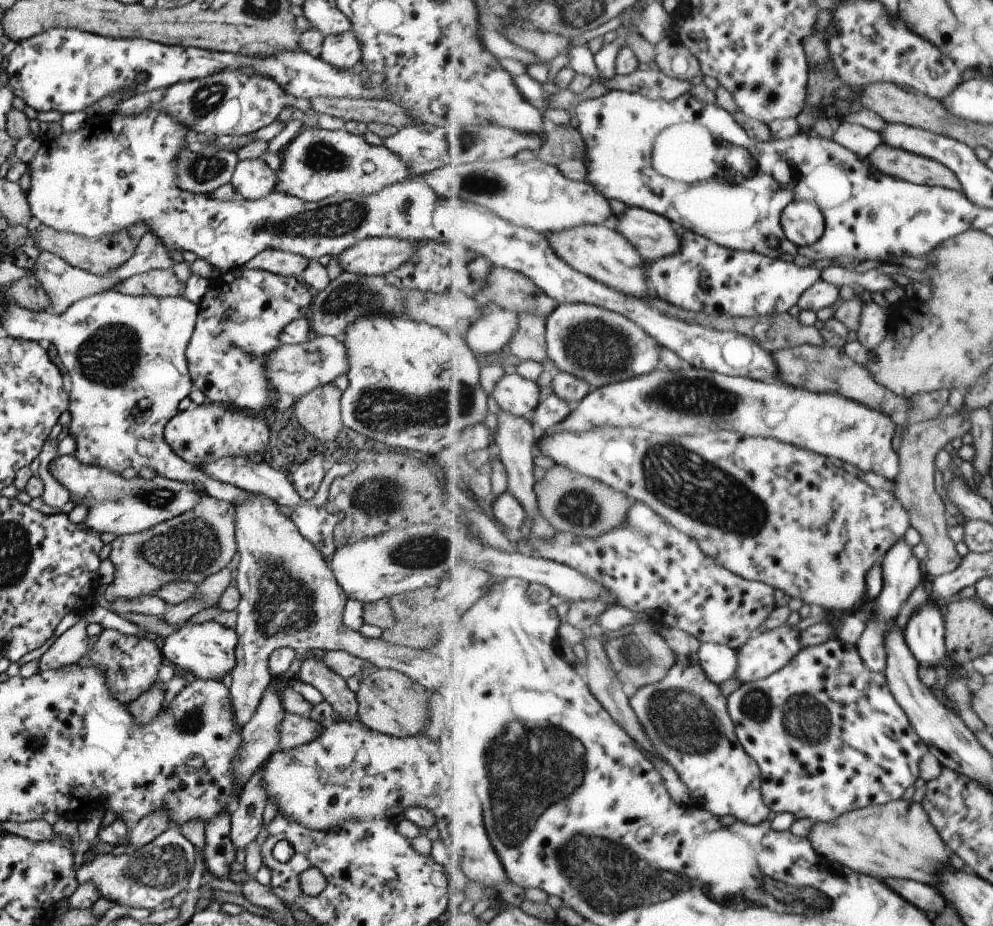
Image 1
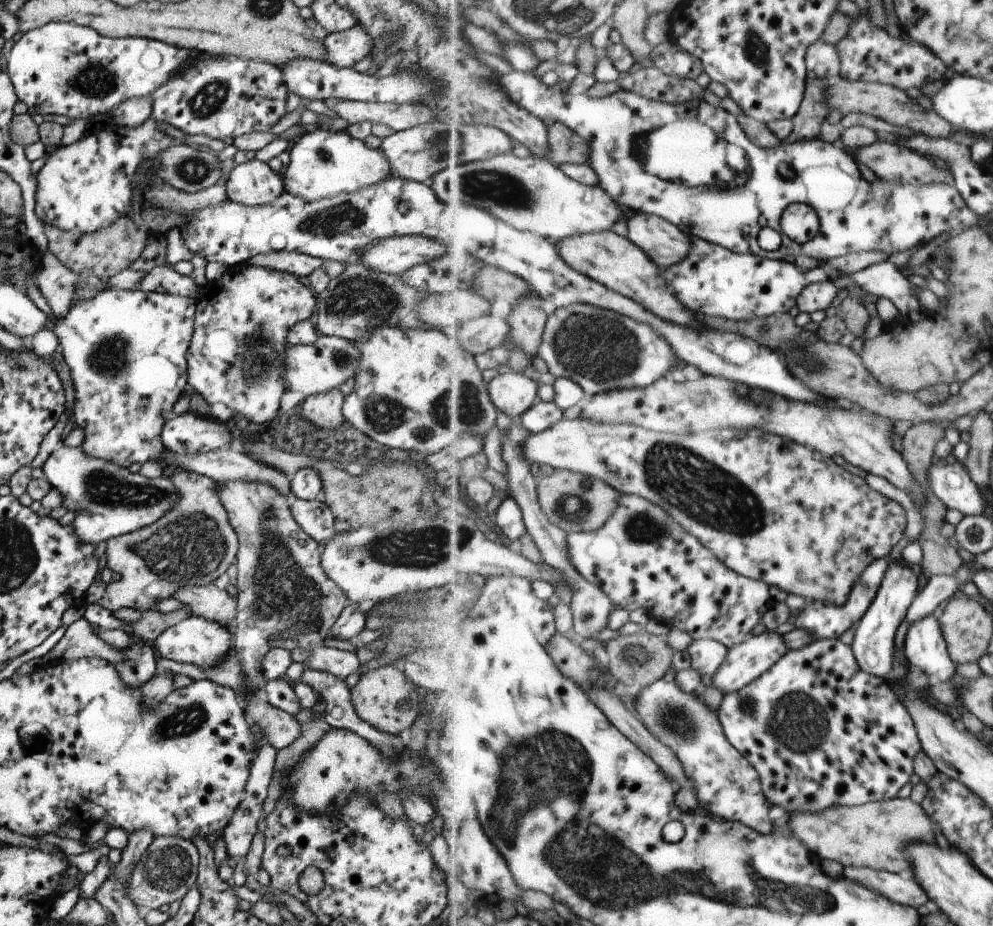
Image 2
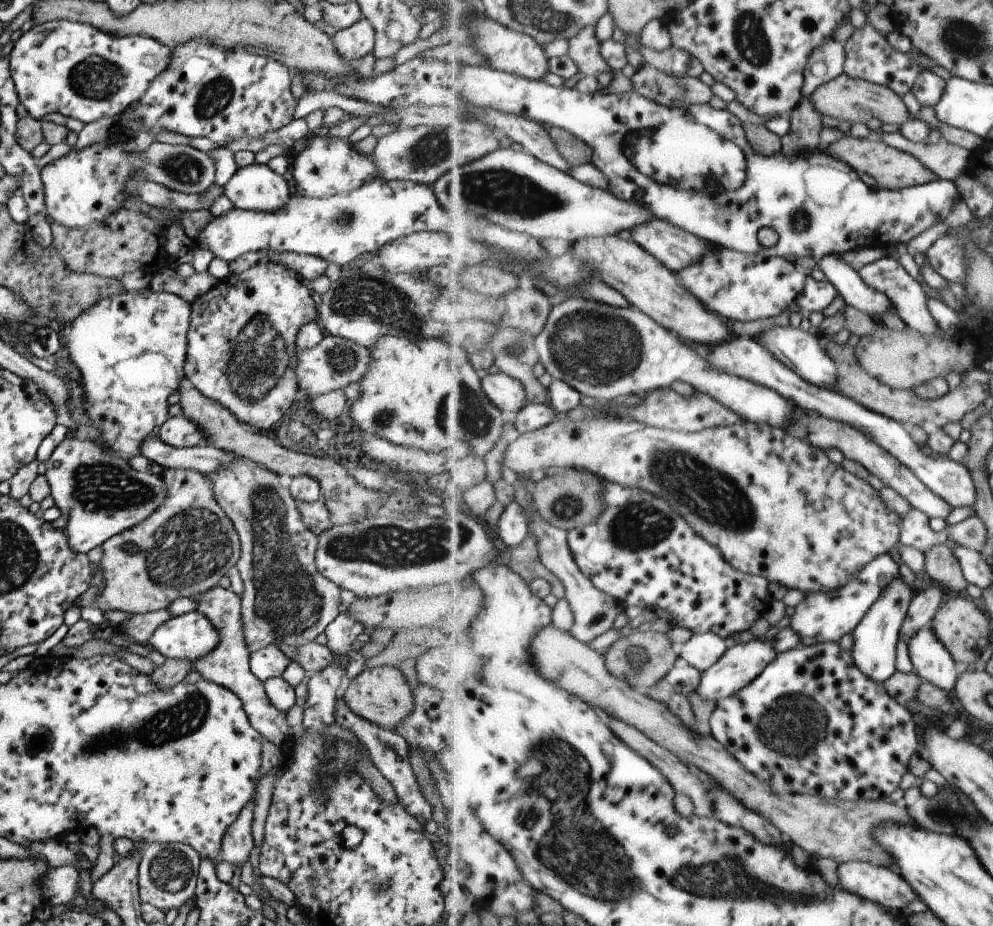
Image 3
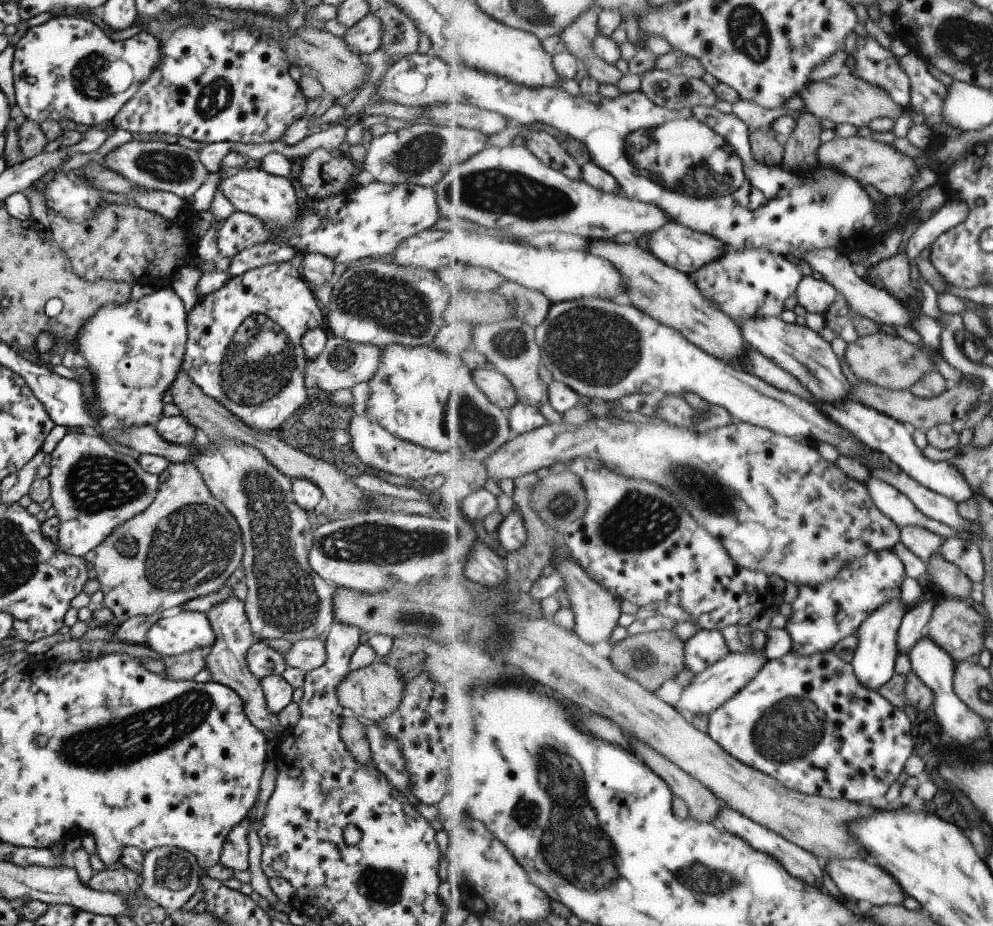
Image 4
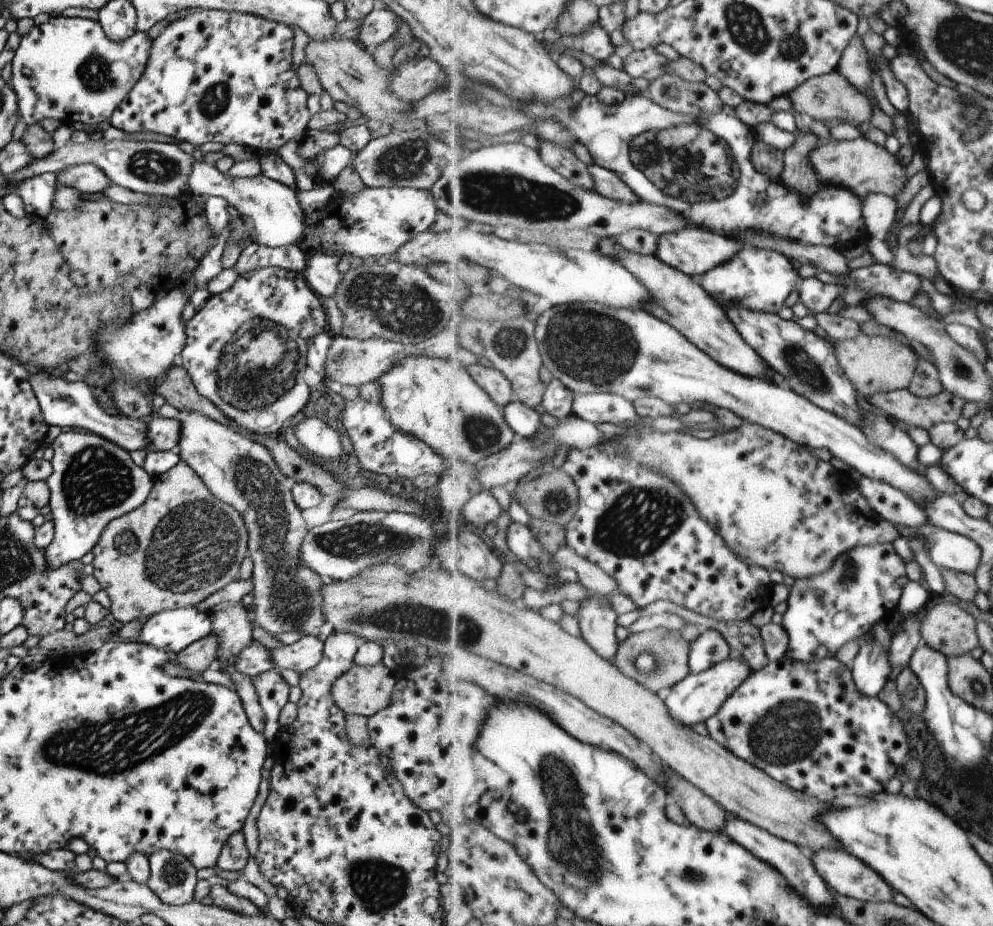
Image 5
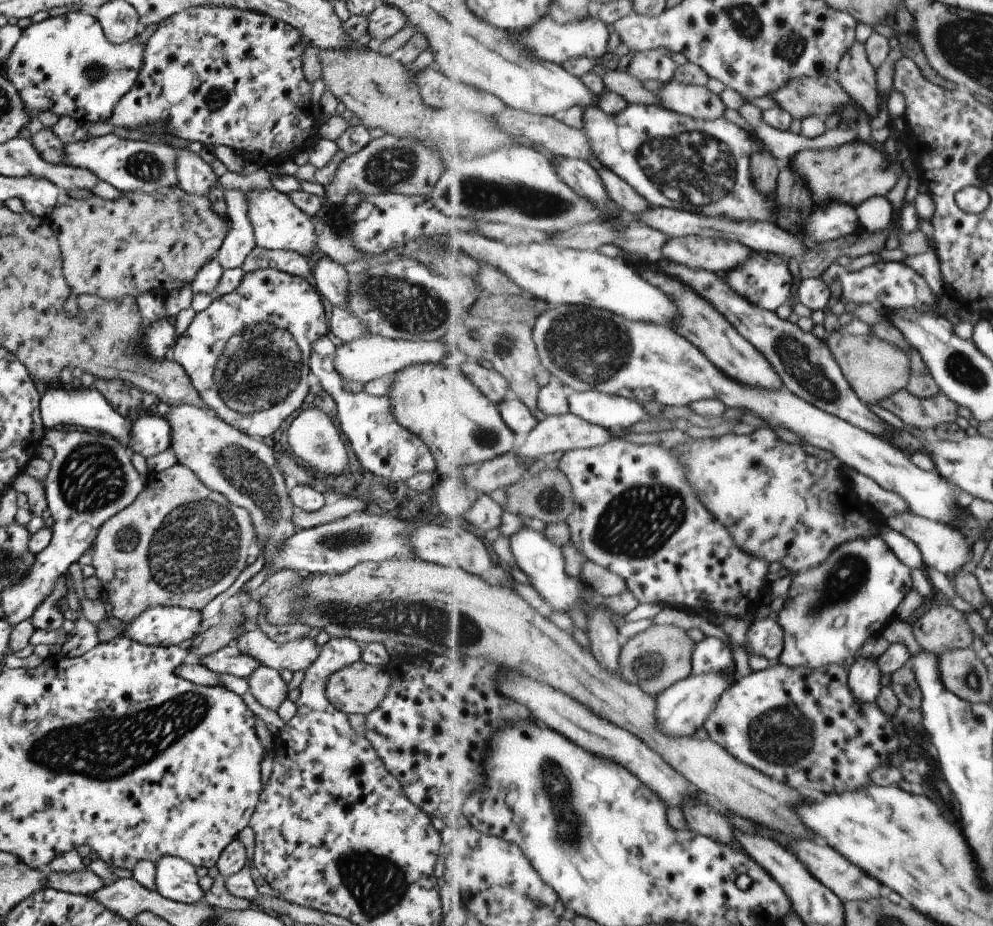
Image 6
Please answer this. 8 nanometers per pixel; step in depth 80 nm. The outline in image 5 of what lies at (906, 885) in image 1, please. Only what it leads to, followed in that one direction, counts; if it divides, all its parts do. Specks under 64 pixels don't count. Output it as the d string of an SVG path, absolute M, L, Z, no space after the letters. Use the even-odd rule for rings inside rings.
M840 849L819 850L813 854L813 862L815 862L815 868L819 874L828 883L828 887L841 896L863 902L890 902L893 900L893 888L889 882L879 872L875 872L871 866L867 866L863 860L859 860L845 851Z

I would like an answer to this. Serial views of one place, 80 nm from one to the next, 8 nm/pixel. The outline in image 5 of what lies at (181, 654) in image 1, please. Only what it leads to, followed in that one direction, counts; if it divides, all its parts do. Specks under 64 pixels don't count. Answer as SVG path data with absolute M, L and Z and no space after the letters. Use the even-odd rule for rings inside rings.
M194 607L161 610L143 619L137 641L158 650L179 653L191 642L210 634L210 622L206 613Z

